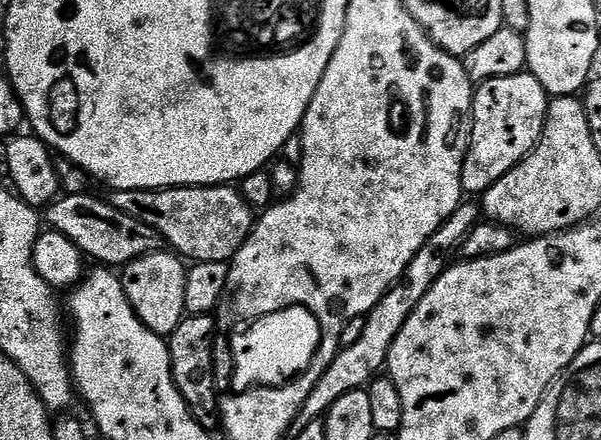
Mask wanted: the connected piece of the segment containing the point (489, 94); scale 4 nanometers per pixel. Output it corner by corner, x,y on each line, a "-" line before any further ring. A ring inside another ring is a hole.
523,72
516,76
504,76
503,78
493,78
487,82
481,83
474,91
474,108
472,111
472,125
470,128
470,153
467,154
464,164
462,165
462,188
467,195
475,194
481,196
485,194
496,180
503,178
512,168
519,166
533,152
535,146
542,141
542,129
546,126
546,112
548,109
548,95
544,87
541,86
540,80
536,80
534,75
529,72

